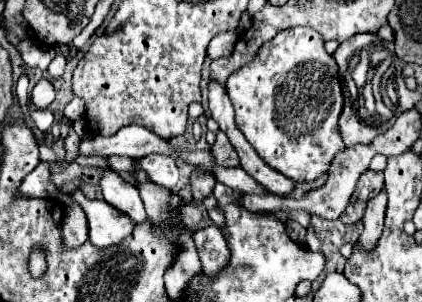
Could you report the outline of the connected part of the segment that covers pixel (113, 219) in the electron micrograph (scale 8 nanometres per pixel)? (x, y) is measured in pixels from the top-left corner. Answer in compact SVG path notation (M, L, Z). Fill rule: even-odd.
M78 187L71 193L65 194L59 202L63 205L63 209L72 203L77 203L85 210L89 242L97 248L115 246L133 232L133 224L125 214L109 206L105 200L89 200Z

